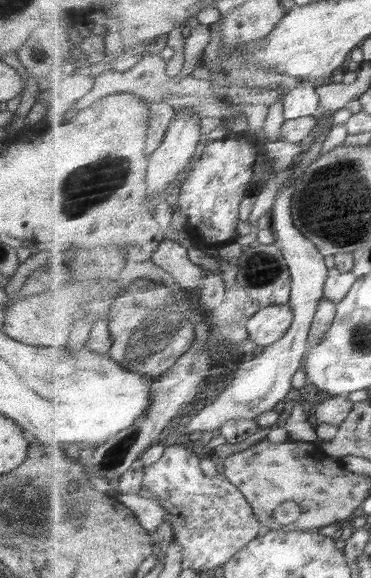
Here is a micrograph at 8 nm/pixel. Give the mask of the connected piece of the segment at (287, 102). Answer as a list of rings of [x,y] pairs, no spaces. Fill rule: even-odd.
[[[312,81],[304,82],[288,92],[283,101],[287,120],[316,115],[321,106],[319,90],[314,87]]]

